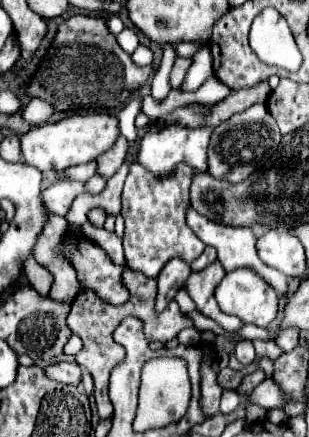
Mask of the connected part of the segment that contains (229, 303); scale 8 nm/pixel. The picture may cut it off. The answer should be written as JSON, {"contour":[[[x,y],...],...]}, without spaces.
{"contour":[[[236,268],[232,272],[226,272],[226,276],[216,286],[216,300],[222,312],[238,316],[246,324],[256,324],[260,328],[266,328],[276,318],[278,310],[276,290],[264,278],[260,278],[260,274],[252,268]]]}

